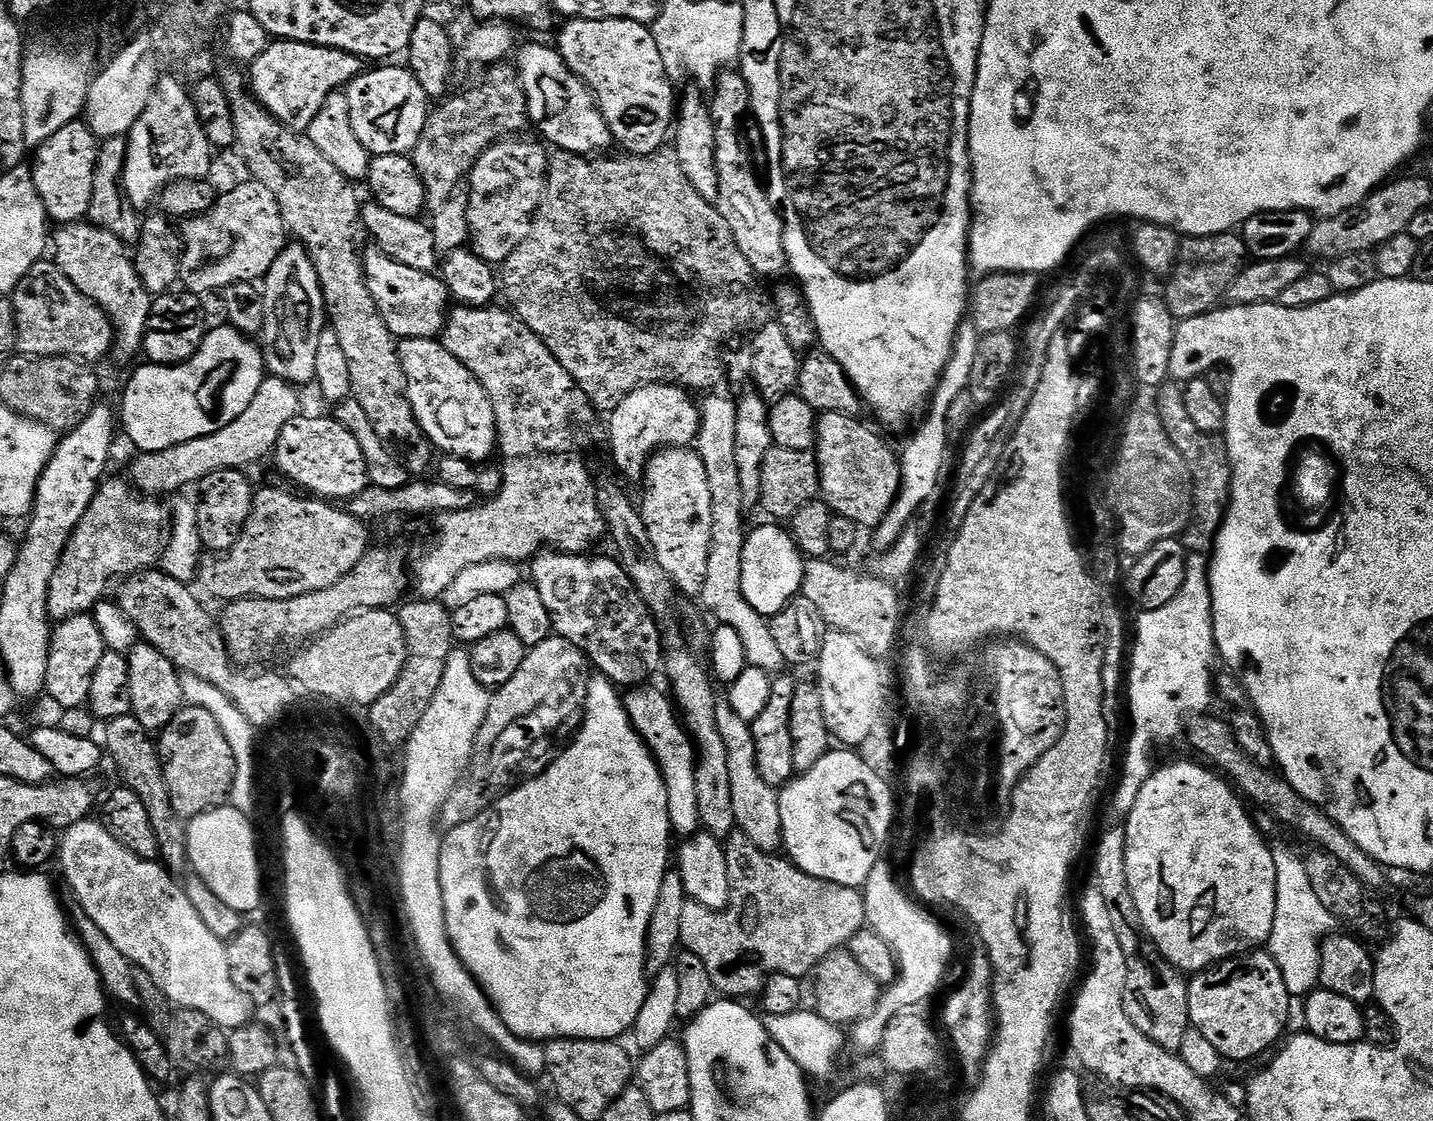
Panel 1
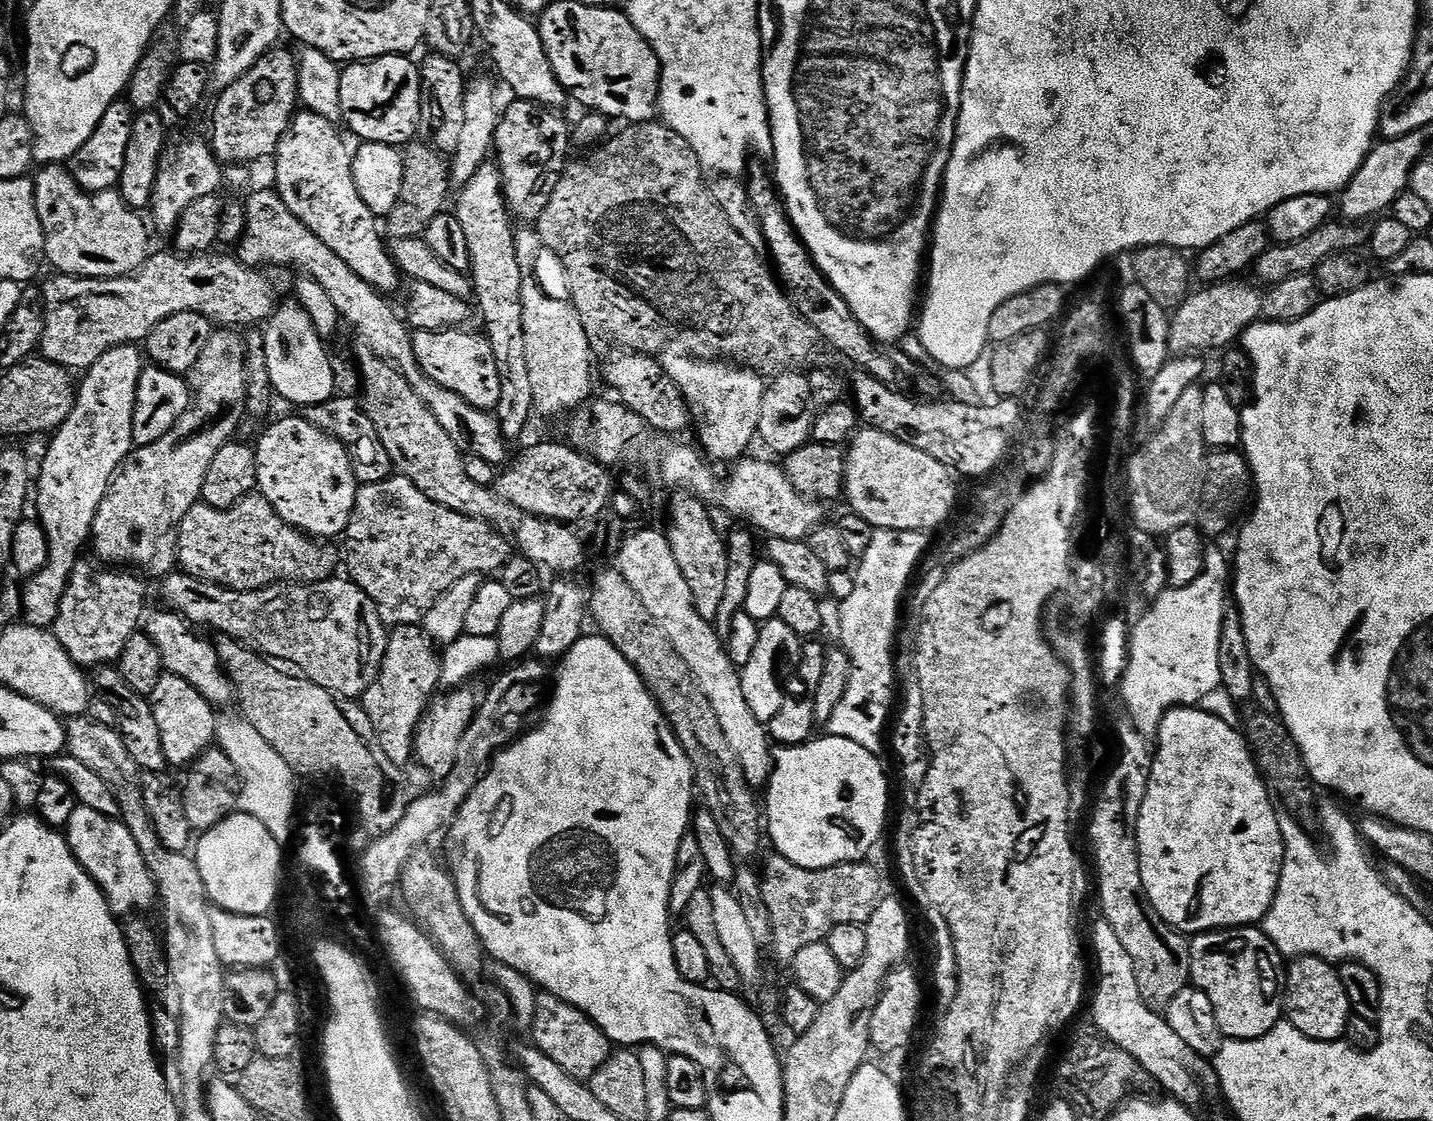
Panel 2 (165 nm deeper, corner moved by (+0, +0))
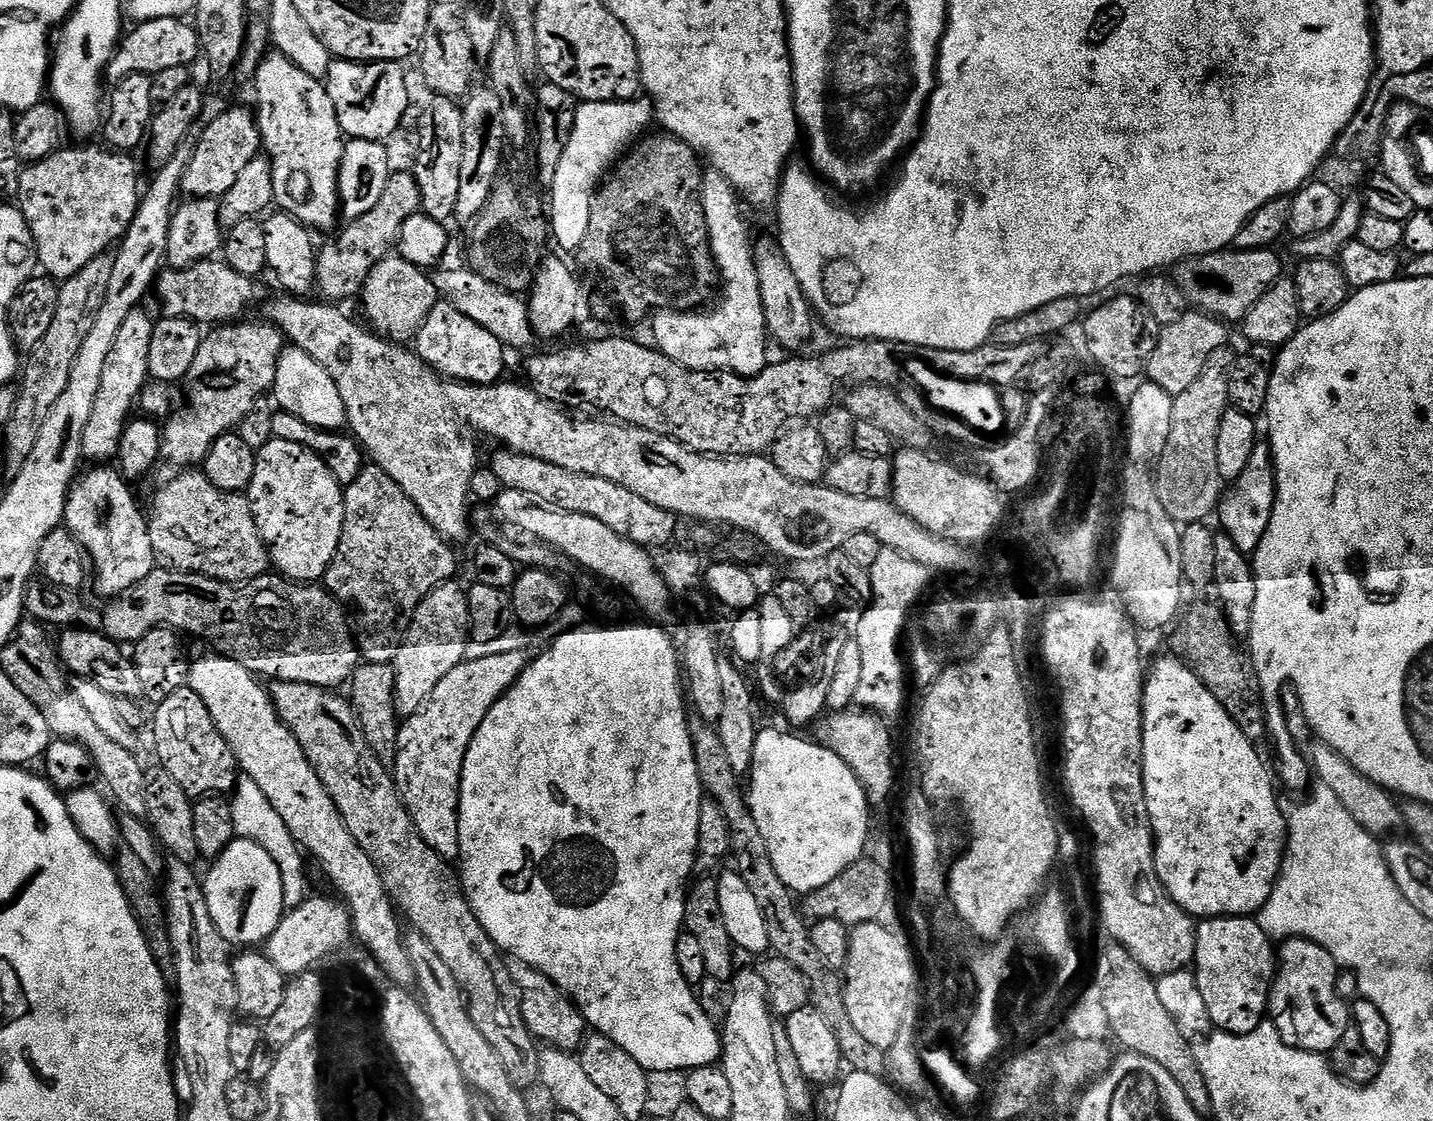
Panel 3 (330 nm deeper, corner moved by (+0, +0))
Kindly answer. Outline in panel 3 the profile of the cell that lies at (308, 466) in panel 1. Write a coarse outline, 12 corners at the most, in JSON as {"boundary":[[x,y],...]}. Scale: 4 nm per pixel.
{"boundary":[[274,438],[246,495],[271,567],[323,581],[344,525],[327,459]]}

